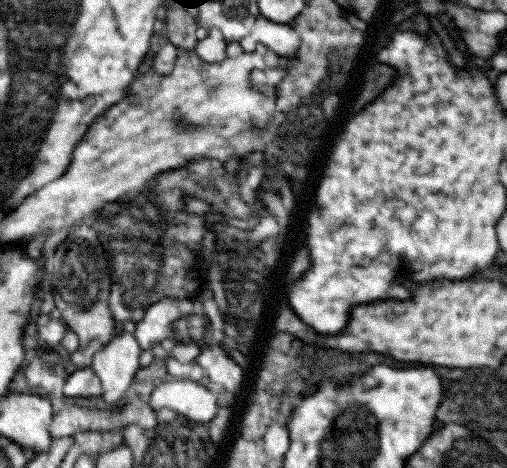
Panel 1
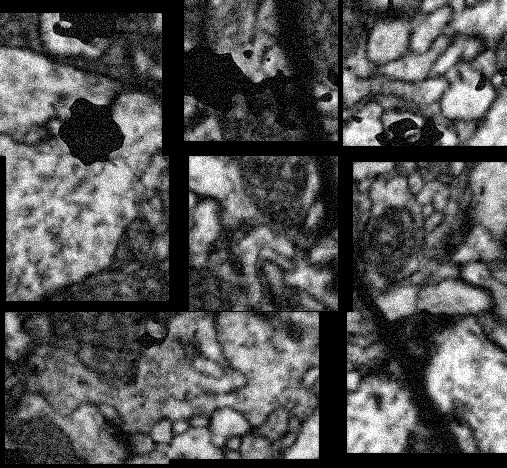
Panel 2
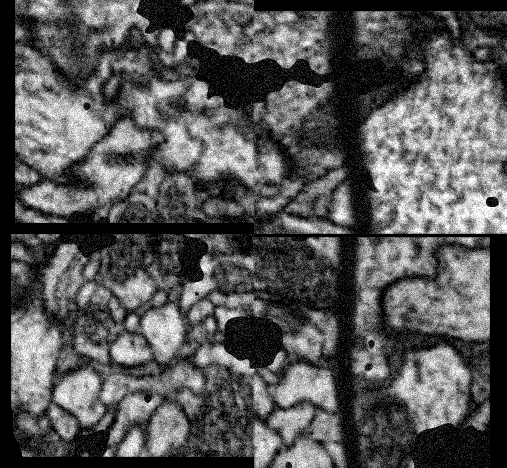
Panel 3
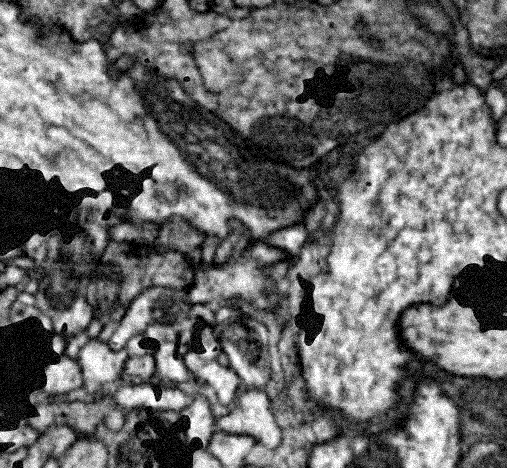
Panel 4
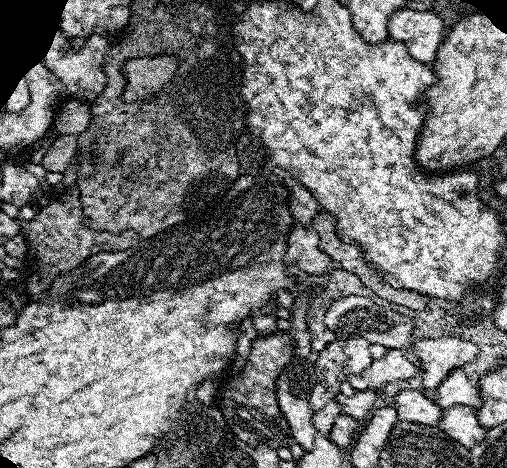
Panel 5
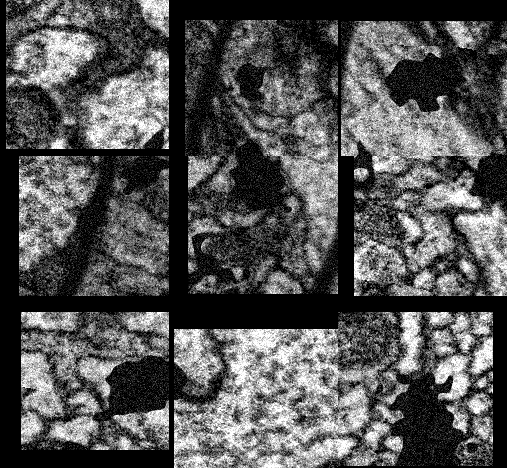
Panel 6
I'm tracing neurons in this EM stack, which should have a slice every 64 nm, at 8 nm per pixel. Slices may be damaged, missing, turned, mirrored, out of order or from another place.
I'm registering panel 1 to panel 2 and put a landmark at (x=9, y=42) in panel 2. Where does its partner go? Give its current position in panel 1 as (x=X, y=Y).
(x=467, y=373)

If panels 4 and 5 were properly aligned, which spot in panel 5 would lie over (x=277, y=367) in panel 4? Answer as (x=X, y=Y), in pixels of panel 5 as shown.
(x=401, y=307)

